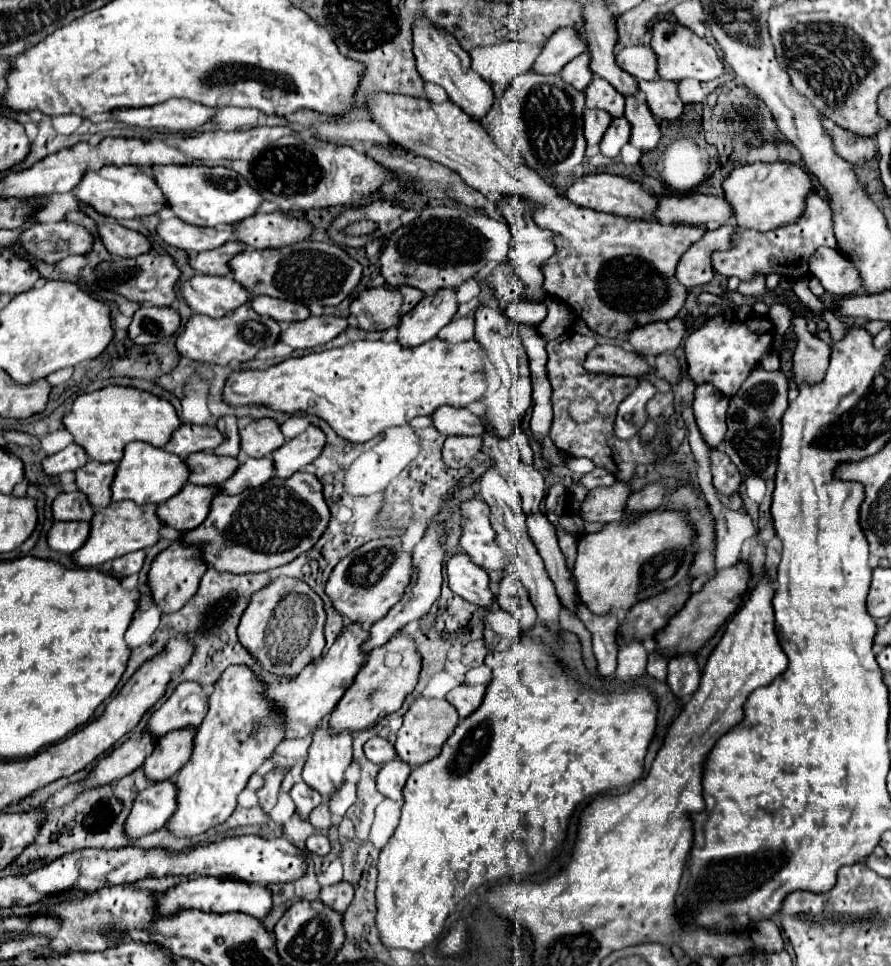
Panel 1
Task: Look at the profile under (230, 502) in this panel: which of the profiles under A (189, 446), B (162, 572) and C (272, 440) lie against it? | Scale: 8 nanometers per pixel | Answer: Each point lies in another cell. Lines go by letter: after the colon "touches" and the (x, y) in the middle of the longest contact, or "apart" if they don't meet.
A: apart
B: touches (199, 548)
C: apart

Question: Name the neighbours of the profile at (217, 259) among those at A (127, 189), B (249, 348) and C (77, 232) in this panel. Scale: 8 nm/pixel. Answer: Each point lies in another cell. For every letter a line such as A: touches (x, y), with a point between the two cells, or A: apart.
A: apart
B: apart
C: apart

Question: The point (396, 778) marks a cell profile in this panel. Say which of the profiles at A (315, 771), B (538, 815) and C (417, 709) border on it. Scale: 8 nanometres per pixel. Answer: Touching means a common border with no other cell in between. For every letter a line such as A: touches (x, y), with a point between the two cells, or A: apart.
A: apart
B: touches (404, 786)
C: touches (406, 762)

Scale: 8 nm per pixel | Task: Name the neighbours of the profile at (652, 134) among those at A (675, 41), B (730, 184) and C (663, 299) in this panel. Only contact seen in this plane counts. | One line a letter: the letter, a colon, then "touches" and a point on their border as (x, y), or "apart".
A: apart
B: apart
C: apart

